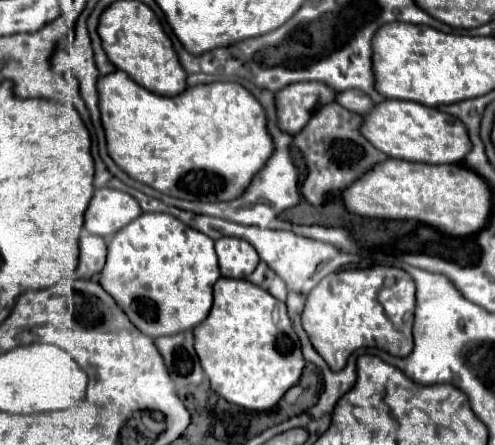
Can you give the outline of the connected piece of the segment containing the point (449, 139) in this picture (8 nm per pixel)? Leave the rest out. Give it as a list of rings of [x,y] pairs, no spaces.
[[[384,100],[380,104],[374,104],[374,108],[362,120],[362,136],[366,136],[370,144],[378,146],[380,152],[384,152],[390,158],[426,164],[460,162],[472,146],[466,134],[466,126],[460,120],[436,108],[428,108],[424,104],[406,100]]]

